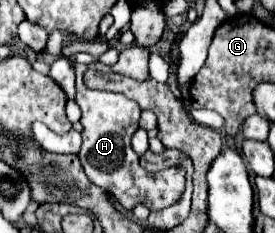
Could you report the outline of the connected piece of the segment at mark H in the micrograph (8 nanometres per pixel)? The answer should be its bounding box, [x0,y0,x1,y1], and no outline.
[75,63,185,211]

